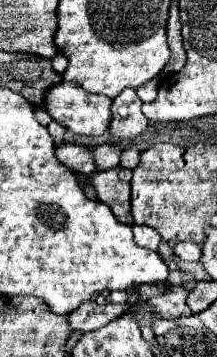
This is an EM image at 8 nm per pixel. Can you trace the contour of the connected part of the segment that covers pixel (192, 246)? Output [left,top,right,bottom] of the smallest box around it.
[174,241,200,261]

